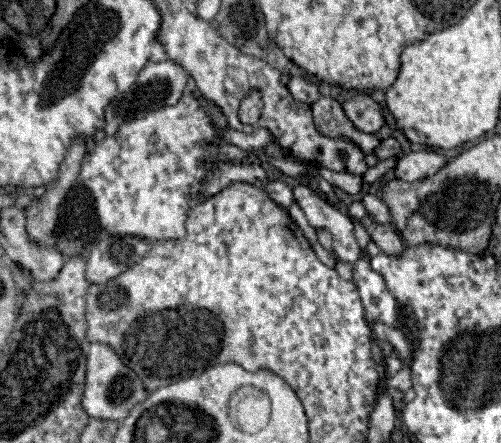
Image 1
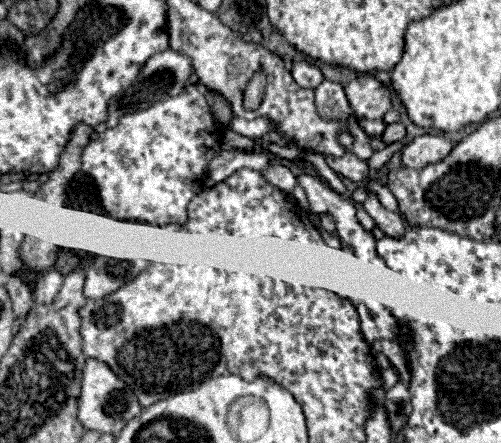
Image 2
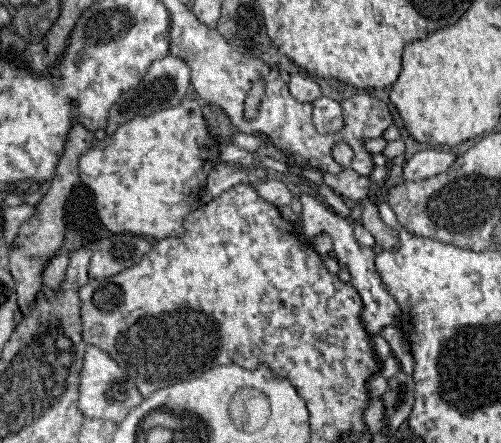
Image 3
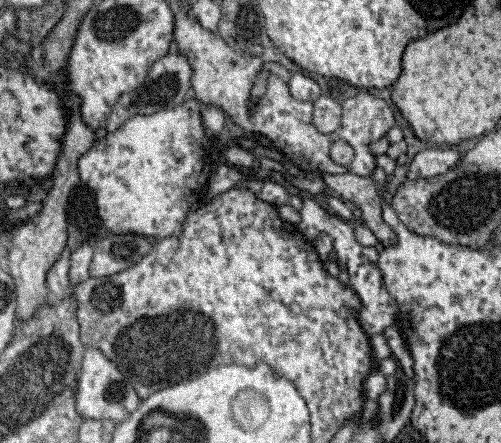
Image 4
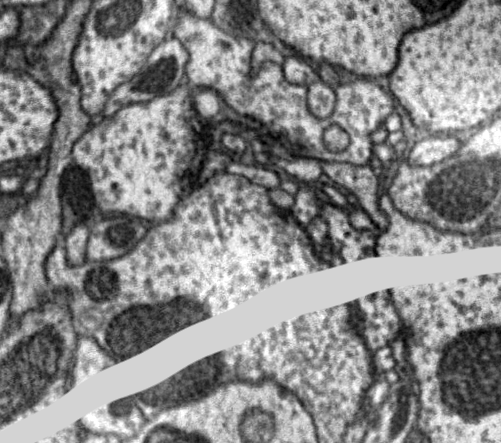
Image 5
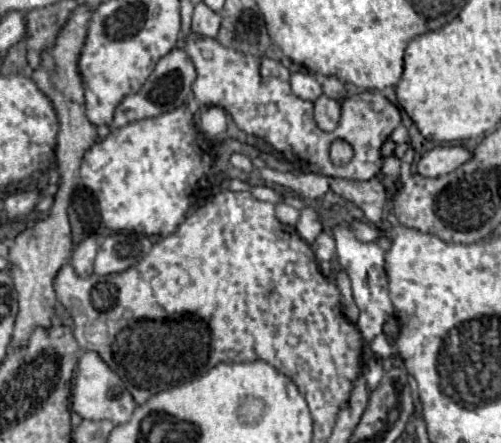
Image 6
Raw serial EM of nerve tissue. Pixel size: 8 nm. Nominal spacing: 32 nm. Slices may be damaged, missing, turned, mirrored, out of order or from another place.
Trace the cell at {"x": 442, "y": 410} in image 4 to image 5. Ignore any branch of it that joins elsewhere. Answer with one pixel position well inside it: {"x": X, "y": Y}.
{"x": 477, "y": 328}

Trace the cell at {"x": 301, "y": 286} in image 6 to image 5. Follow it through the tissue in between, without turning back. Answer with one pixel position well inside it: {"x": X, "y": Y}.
{"x": 230, "y": 272}

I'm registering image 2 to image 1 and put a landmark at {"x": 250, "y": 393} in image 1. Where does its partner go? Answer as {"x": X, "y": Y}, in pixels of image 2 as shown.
{"x": 248, "y": 402}

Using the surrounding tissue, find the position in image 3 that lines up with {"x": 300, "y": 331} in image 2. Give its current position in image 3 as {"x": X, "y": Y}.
{"x": 303, "y": 318}

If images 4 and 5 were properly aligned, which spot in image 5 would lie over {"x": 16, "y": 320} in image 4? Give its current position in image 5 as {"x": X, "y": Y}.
{"x": 11, "y": 308}

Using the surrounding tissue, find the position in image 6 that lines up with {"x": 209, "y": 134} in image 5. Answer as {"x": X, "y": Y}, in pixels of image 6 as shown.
{"x": 216, "y": 152}

